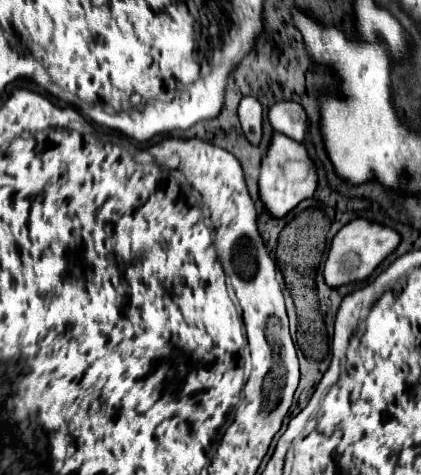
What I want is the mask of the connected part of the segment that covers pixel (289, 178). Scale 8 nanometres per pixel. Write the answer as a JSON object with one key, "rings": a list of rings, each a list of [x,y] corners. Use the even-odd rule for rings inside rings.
{"rings":[[[272,133],[266,157],[262,159],[260,175],[258,175],[258,191],[260,199],[264,203],[264,209],[270,213],[274,219],[286,217],[300,201],[310,199],[318,187],[318,177],[316,177],[316,167],[312,159],[308,157],[306,149],[302,143],[296,143],[288,139],[286,135]]]}

